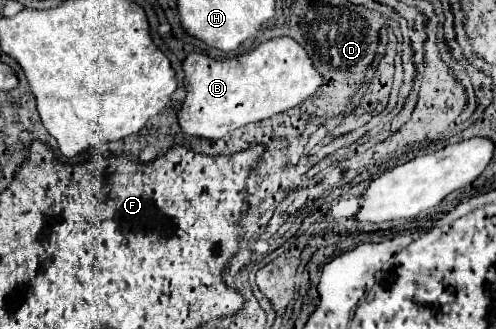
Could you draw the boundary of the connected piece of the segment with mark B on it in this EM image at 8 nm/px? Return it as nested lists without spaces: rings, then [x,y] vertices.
[[[281,36],[263,42],[245,60],[213,60],[207,54],[191,52],[183,62],[187,96],[179,110],[179,124],[185,134],[221,138],[249,122],[259,122],[303,104],[323,84],[311,56],[293,38]]]

